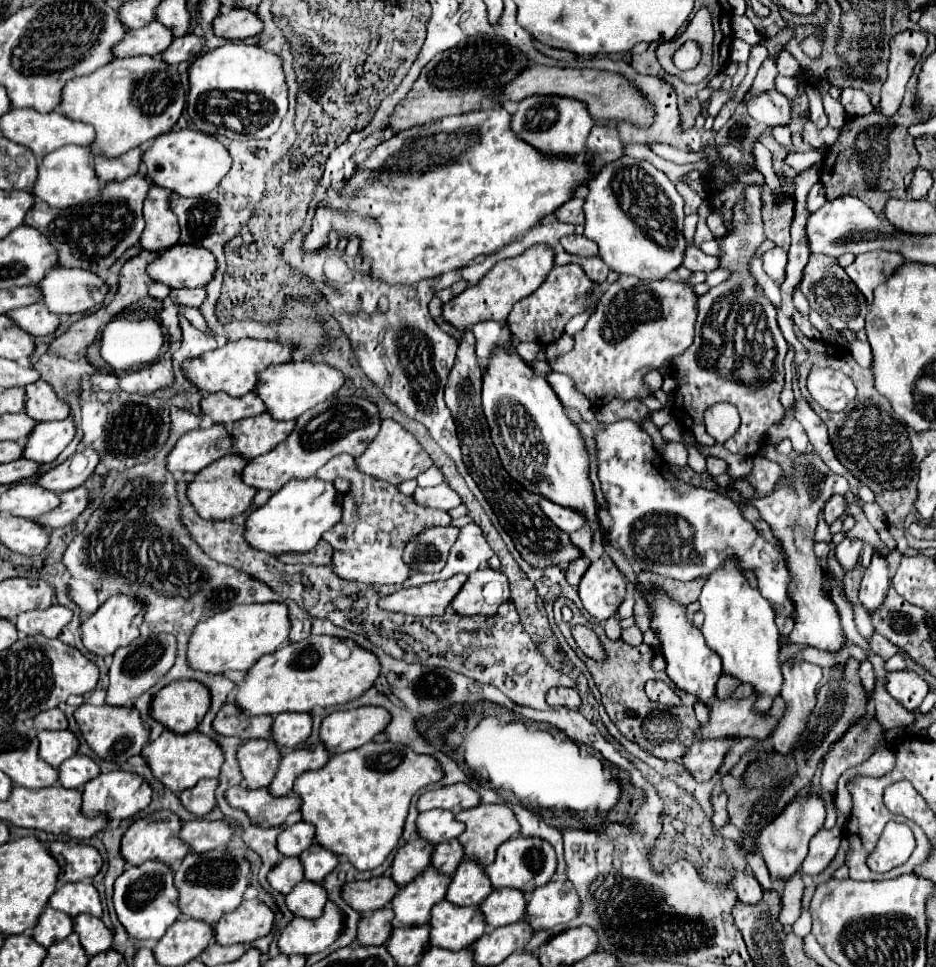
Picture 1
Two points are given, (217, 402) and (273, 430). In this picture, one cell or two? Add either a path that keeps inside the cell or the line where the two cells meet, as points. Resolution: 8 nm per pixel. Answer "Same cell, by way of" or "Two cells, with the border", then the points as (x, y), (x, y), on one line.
Two cells, with the border (228, 427), (232, 426), (235, 422), (241, 421), (242, 419), (246, 419), (246, 417), (253, 417), (267, 412)

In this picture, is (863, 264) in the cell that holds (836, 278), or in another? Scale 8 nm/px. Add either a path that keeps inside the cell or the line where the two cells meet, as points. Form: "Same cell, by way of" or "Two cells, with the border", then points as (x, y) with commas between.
Two cells, with the border (845, 268), (850, 279), (854, 281), (870, 303)

